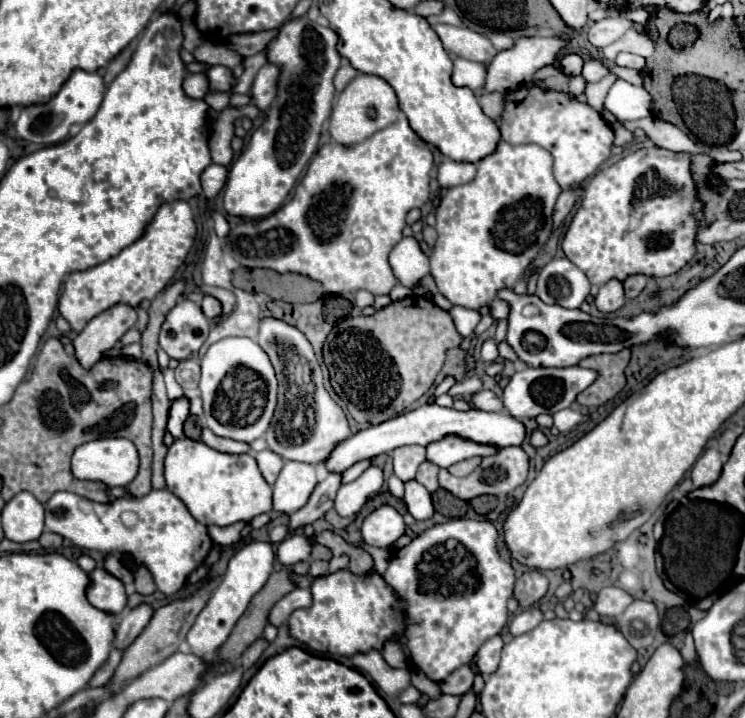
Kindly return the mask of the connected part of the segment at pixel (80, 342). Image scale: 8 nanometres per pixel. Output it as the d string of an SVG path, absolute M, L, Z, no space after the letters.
M115 304L105 312L97 314L73 340L75 358L83 368L93 366L101 360L101 354L113 348L119 338L137 322L137 310L127 304Z

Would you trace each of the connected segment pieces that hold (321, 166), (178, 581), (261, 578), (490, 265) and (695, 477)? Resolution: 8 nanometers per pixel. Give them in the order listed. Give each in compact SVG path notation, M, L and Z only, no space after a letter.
M405 116L393 122L389 128L375 132L365 142L351 146L325 144L311 160L307 174L297 186L297 194L271 216L261 220L243 220L237 224L225 236L225 246L231 256L245 268L297 272L321 282L329 294L343 296L357 290L389 294L397 280L389 268L387 254L403 238L401 232L405 228L407 212L427 202L431 168L431 146L411 130Z
M153 488L141 498L127 494L105 504L85 500L73 492L55 492L45 504L45 528L71 540L79 548L99 550L103 554L129 554L137 566L145 566L151 572L157 590L165 596L183 588L189 574L203 564L213 546L207 528L167 488Z
M249 540L249 542L243 542L235 550L233 558L229 560L225 576L221 578L217 590L211 594L211 598L207 600L205 608L201 610L201 614L197 616L195 624L191 626L191 630L187 634L187 644L191 646L193 652L197 652L201 656L209 656L227 640L227 636L231 634L235 622L245 612L249 600L263 588L263 584L271 576L273 562L275 562L275 552L273 552L269 542Z
M499 142L497 150L483 158L479 164L477 164L477 176L473 178L473 182L469 184L463 184L463 186L455 186L455 188L449 188L445 192L445 196L441 198L439 206L437 206L437 224L435 224L435 230L437 230L437 242L435 242L435 248L433 248L433 254L431 254L431 276L435 278L435 286L437 286L437 292L441 296L445 296L451 304L459 304L459 306L465 306L465 308L481 308L481 306L489 306L497 294L497 290L501 288L513 288L529 270L529 264L533 262L533 258L539 254L539 250L545 246L545 242L549 240L551 236L551 214L553 214L553 206L555 206L555 200L557 196L561 194L561 188L559 184L555 182L553 178L553 172L551 172L551 164L553 164L553 158L549 152L545 152L543 148L535 146L535 144L525 144L525 146L513 146L513 144L507 144L507 142Z
M705 450L697 458L697 464L693 464L693 468L691 468L691 480L693 480L695 488L713 484L721 474L721 466L723 466L721 454L717 450Z

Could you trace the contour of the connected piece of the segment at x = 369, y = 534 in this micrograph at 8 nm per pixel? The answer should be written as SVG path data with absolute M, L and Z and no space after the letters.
M381 506L375 512L371 512L361 526L363 542L377 548L389 548L395 544L395 540L405 532L403 516L391 508Z

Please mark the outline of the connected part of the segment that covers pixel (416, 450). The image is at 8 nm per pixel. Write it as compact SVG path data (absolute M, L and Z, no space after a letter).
M401 446L391 452L395 474L407 482L415 478L417 466L425 460L425 448L423 446Z

